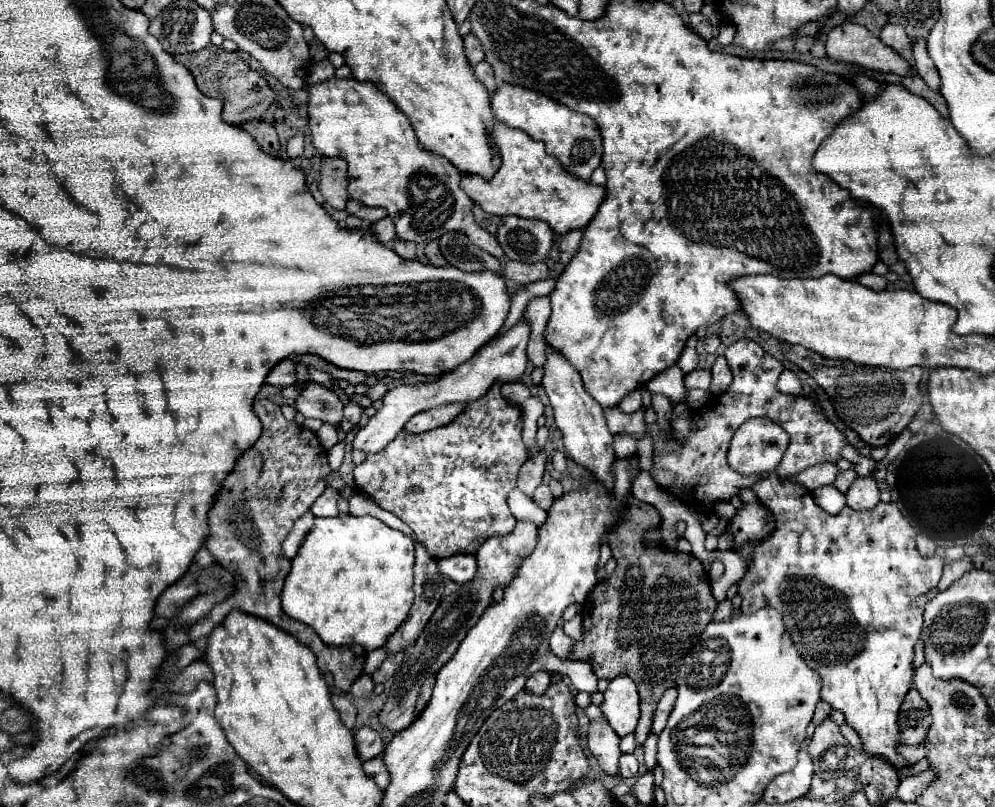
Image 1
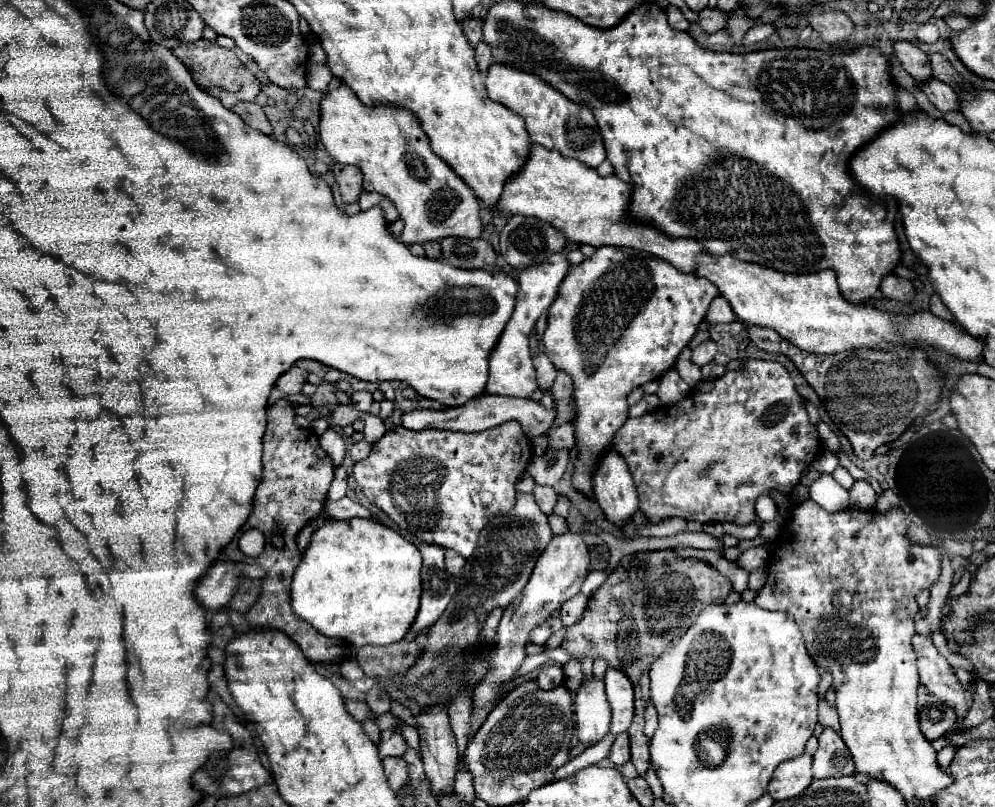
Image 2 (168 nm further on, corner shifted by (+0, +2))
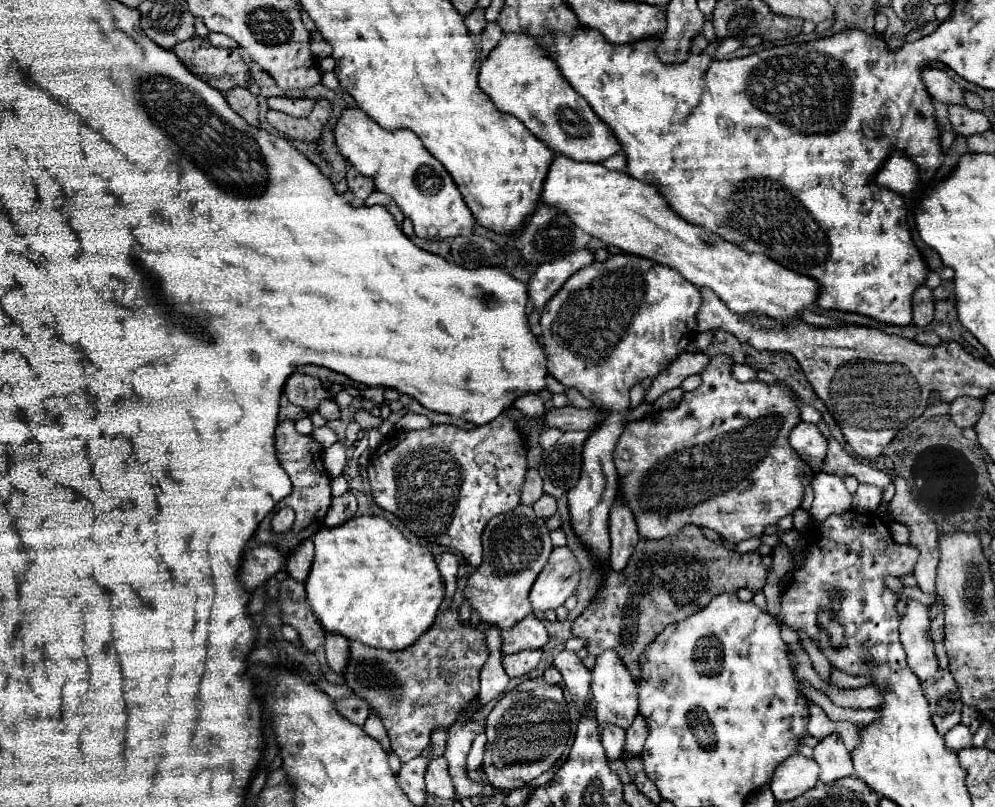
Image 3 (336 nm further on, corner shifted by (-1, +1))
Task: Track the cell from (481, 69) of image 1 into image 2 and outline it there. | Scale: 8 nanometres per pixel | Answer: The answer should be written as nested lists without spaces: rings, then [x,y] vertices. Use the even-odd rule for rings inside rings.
[[[484,39],[476,45],[476,63],[478,63],[478,69],[480,69],[482,77],[484,77],[488,67],[492,65],[492,51],[488,49],[488,43]]]

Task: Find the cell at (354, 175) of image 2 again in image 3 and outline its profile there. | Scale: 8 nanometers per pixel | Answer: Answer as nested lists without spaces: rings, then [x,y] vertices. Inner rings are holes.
[[[349,168],[347,172],[347,184],[349,184],[349,190],[357,196],[357,198],[367,198],[375,188],[373,188],[373,178],[367,178],[367,176],[361,176],[357,170]]]

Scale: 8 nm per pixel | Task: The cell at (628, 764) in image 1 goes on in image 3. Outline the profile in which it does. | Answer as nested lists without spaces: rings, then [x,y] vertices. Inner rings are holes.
[[[605,726],[603,732],[601,732],[601,742],[603,742],[603,748],[605,748],[605,754],[609,760],[621,760],[623,756],[623,750],[625,750],[625,730],[619,728],[619,726]]]

